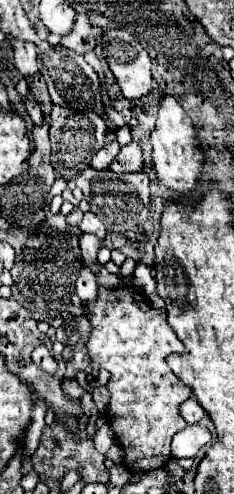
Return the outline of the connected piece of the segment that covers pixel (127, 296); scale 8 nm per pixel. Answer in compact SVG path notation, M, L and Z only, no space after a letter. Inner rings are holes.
M122 286L122 288L98 288L98 296L92 302L84 302L84 316L90 320L92 332L86 342L88 356L92 362L96 362L100 368L106 368L112 378L106 384L112 398L108 406L108 424L112 426L116 440L124 448L124 462L130 470L144 474L156 468L164 468L166 462L172 458L170 442L176 432L186 428L186 420L180 416L180 404L192 396L192 388L182 384L172 370L168 370L166 356L172 352L180 352L184 346L178 342L176 334L172 334L172 328L166 322L166 310L154 308L148 304L144 294L138 288Z

